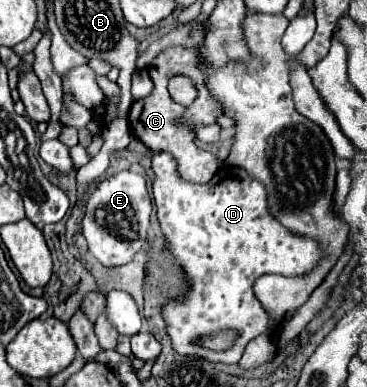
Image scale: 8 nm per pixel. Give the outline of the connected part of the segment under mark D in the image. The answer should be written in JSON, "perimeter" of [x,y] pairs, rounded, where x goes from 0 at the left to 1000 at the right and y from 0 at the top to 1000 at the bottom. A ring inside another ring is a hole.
{"perimeter":[[[460,395],[417,401],[417,421],[411,421],[411,432],[417,432],[417,442],[422,442],[422,468],[417,468],[417,514],[422,514],[422,530],[428,530],[428,566],[433,566],[433,576],[439,576],[439,592],[444,592],[444,602],[450,602],[450,612],[455,612],[460,649],[471,654],[482,685],[499,685],[499,695],[510,700],[510,716],[520,721],[520,757],[515,757],[515,767],[499,773],[493,783],[460,783],[460,788],[444,793],[444,824],[450,824],[450,835],[455,835],[455,855],[460,855],[460,871],[466,871],[471,902],[477,902],[482,912],[493,912],[493,917],[531,917],[531,922],[553,922],[553,928],[569,928],[569,933],[646,938],[646,933],[657,928],[657,917],[662,917],[668,891],[673,891],[689,871],[711,866],[711,860],[733,845],[733,814],[728,814],[728,804],[717,798],[717,788],[706,783],[706,773],[700,773],[695,757],[689,757],[689,731],[695,731],[695,721],[700,721],[706,711],[717,711],[717,705],[826,711],[831,700],[847,700],[847,695],[864,685],[869,664],[875,664],[869,633],[864,633],[864,623],[853,623],[853,618],[809,612],[809,607],[787,602],[787,597],[782,597],[760,571],[749,571],[744,561],[733,561],[733,556],[728,556],[728,519],[722,519],[722,514],[728,514],[722,483],[717,483],[706,468],[684,463],[684,457],[678,457],[668,442],[657,442],[657,437],[646,442],[651,463],[591,463],[586,478],[580,478],[580,473],[564,473],[564,478],[553,483],[553,478],[526,478],[526,473],[499,468],[499,463],[482,452],[482,442],[477,442],[477,416],[471,416],[471,406],[466,406]],[[597,855],[640,855],[640,860],[646,860],[640,886],[635,886],[624,902],[613,902],[613,907],[580,907],[580,902],[559,902],[559,897],[548,897],[548,891],[531,886],[537,871],[553,871],[553,866],[569,866],[569,860],[586,866],[586,860],[597,860]]]}

